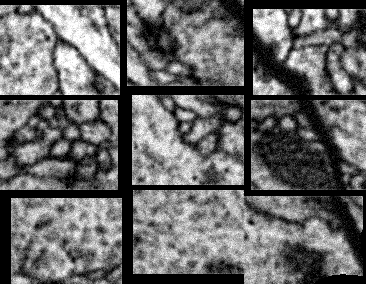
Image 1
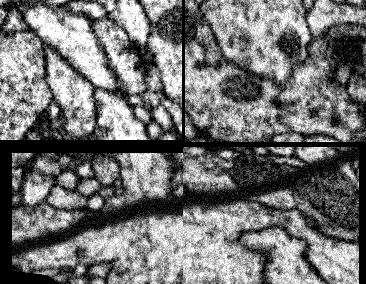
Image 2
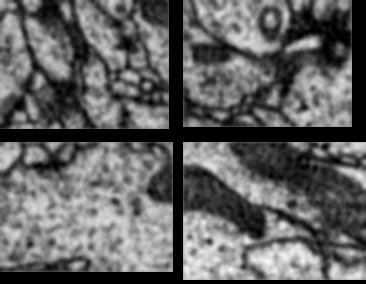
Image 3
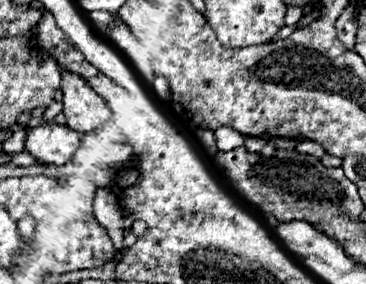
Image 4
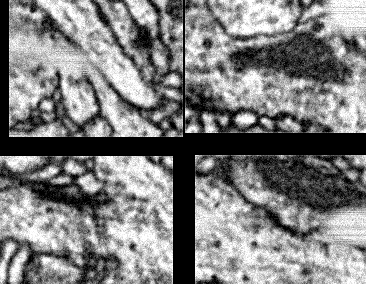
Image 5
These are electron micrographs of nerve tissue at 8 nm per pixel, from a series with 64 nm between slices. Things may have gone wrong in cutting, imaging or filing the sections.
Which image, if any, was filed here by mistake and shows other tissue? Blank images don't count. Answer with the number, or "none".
none

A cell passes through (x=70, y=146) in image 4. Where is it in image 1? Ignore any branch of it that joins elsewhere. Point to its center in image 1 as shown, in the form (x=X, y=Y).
(x=27, y=155)

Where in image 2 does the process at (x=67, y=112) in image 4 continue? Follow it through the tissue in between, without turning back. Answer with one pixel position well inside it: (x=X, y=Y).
(x=77, y=96)

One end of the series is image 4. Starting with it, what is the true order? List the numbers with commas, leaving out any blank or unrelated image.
4, 5, 1, 2, 3

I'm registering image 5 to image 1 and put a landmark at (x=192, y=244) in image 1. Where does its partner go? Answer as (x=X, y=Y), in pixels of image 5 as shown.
(x=159, y=277)

